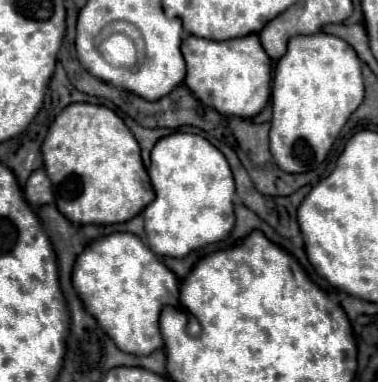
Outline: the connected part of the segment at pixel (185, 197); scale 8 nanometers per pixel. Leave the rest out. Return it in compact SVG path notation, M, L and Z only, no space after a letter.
M172 133L151 151L148 169L156 199L142 211L150 249L160 257L186 257L190 251L226 239L236 223L234 177L226 157L202 135Z

